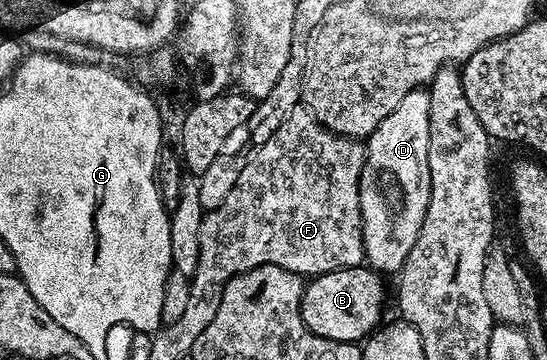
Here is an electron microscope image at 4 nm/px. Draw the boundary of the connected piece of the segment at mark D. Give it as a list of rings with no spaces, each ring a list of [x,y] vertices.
[[[429,90],[408,93],[384,121],[365,140],[366,160],[360,173],[360,213],[365,262],[379,273],[401,272],[430,200],[429,149]]]

